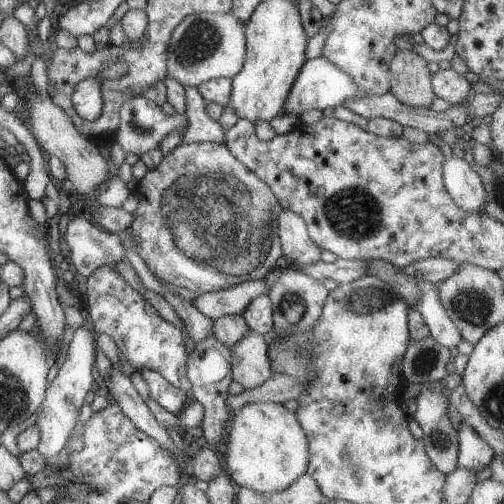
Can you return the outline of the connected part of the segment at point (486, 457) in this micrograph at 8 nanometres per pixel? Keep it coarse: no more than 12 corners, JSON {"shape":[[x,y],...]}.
{"shape":[[464,420],[457,430],[460,466],[488,467],[493,448]]}

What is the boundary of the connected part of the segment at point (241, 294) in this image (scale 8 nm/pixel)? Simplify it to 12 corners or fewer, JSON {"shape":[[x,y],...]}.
{"shape":[[254,279],[192,304],[213,320],[242,315],[247,304],[268,292],[268,279]]}

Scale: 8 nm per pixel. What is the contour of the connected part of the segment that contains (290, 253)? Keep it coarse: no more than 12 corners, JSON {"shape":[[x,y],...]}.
{"shape":[[284,208],[278,232],[283,254],[296,266],[321,260],[302,215]]}

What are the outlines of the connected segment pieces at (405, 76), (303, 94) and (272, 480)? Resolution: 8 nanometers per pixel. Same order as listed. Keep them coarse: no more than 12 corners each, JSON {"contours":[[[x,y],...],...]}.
{"contours":[[[397,50],[391,93],[406,106],[430,109],[432,73],[417,50]],[[326,57],[308,59],[284,114],[340,107],[363,97]],[[283,404],[230,418],[224,470],[259,493],[309,467],[309,442]]]}

